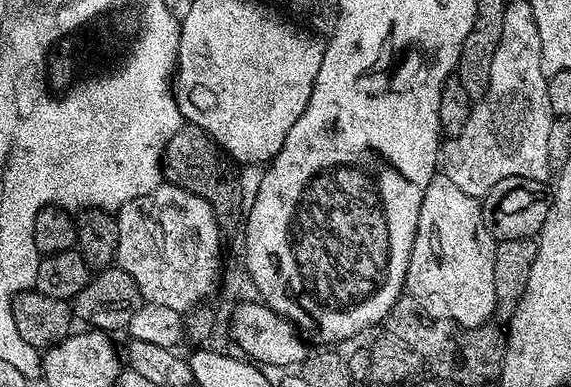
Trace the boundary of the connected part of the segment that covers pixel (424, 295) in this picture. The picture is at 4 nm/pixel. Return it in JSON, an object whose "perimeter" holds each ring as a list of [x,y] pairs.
{"perimeter":[[[438,173],[426,185],[426,197],[418,213],[418,229],[414,233],[414,245],[410,249],[410,265],[404,282],[407,294],[426,309],[432,317],[451,319],[459,327],[481,327],[495,311],[494,257],[497,240],[486,229],[482,203],[477,196],[462,193],[454,181]]]}

